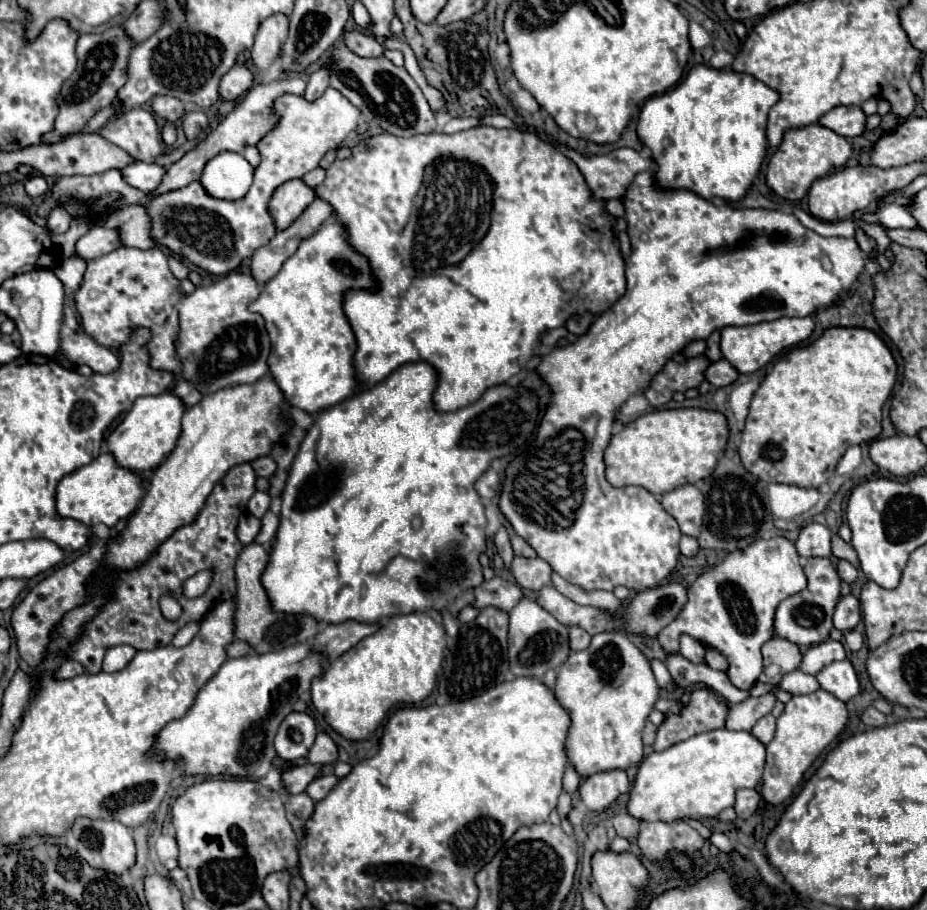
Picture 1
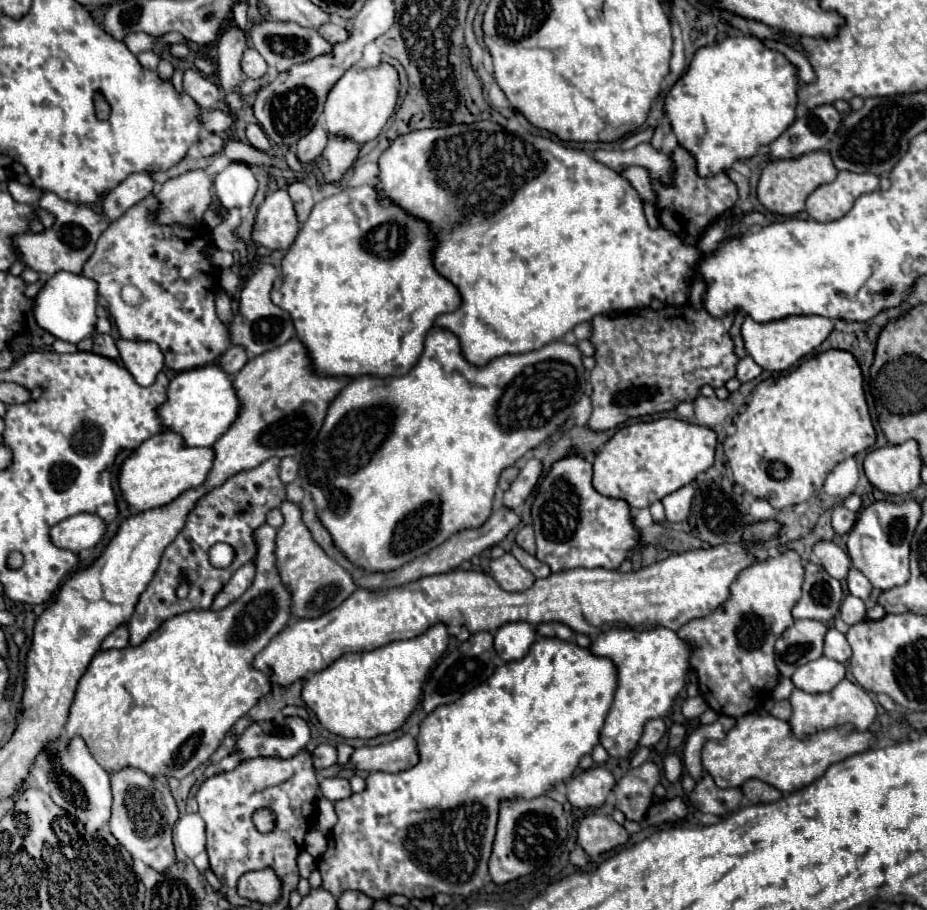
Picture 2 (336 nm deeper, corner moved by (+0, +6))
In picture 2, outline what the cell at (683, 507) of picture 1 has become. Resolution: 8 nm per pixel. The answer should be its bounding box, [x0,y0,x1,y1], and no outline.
[663,485,695,521]

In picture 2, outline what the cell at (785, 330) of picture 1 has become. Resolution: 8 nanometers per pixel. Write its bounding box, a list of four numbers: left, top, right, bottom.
[741,315,835,373]

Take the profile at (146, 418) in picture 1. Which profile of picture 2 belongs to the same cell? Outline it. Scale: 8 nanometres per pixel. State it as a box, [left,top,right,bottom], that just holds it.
[159,363,241,447]

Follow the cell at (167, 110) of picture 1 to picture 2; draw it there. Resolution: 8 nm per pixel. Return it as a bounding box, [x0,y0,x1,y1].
[183,69,219,109]

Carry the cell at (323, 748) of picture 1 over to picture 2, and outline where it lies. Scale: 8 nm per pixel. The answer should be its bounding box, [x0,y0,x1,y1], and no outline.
[313,745,337,769]

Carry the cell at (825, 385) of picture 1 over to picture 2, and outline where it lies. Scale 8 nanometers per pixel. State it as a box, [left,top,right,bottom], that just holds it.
[723,349,877,509]

